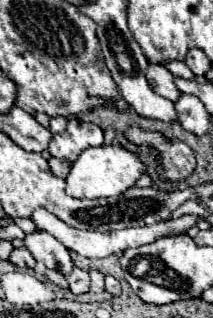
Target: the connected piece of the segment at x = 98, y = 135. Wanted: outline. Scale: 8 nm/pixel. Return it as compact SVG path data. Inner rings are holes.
M72 116L68 118L66 130L52 138L48 150L54 158L76 160L82 150L90 146L102 146L102 142L104 142L104 132L98 124L82 122L76 116Z

